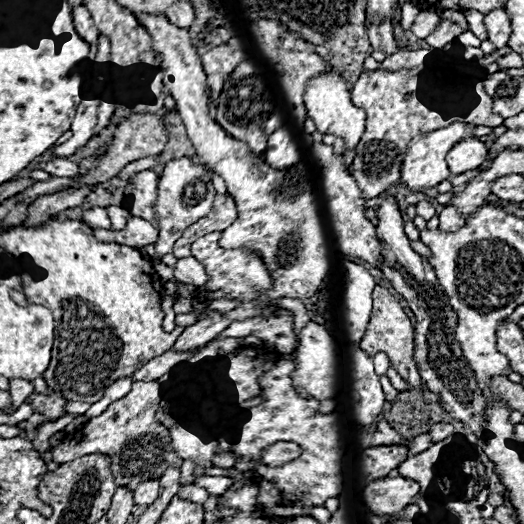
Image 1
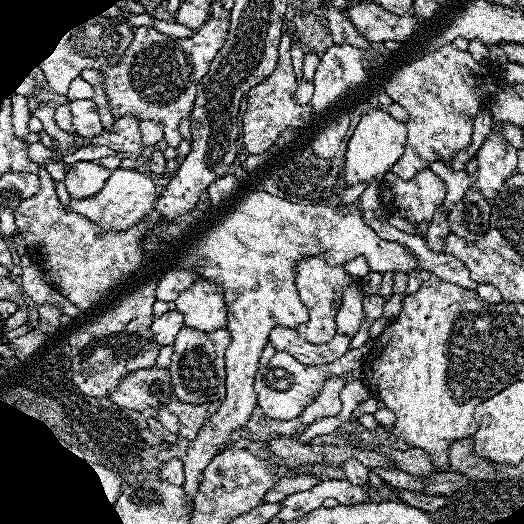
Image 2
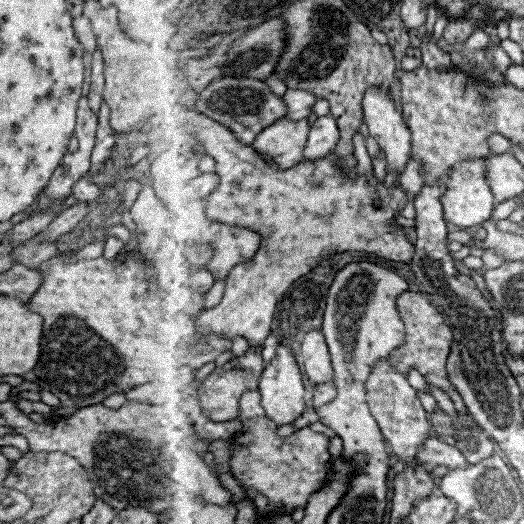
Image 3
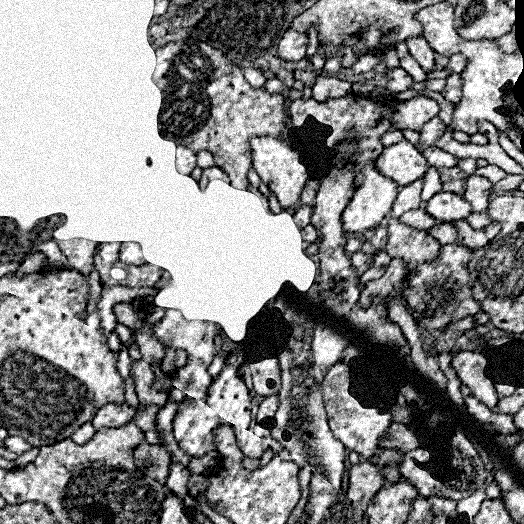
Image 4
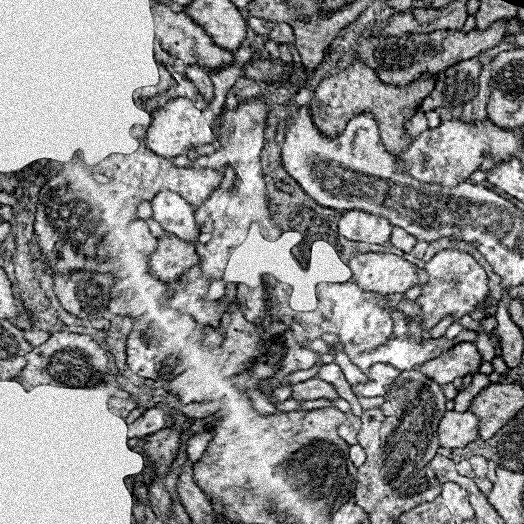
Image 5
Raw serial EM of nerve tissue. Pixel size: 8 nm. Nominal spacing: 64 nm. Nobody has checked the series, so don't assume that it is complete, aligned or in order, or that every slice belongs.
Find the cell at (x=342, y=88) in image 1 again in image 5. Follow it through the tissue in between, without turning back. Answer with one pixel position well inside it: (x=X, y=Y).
(x=172, y=130)

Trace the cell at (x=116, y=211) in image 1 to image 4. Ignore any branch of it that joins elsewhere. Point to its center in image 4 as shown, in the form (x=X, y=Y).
(x=35, y=260)

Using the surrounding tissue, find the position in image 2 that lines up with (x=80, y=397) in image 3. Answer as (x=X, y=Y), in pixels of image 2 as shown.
(x=512, y=316)

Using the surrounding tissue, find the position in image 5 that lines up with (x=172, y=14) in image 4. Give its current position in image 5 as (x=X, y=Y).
(x=12, y=201)

